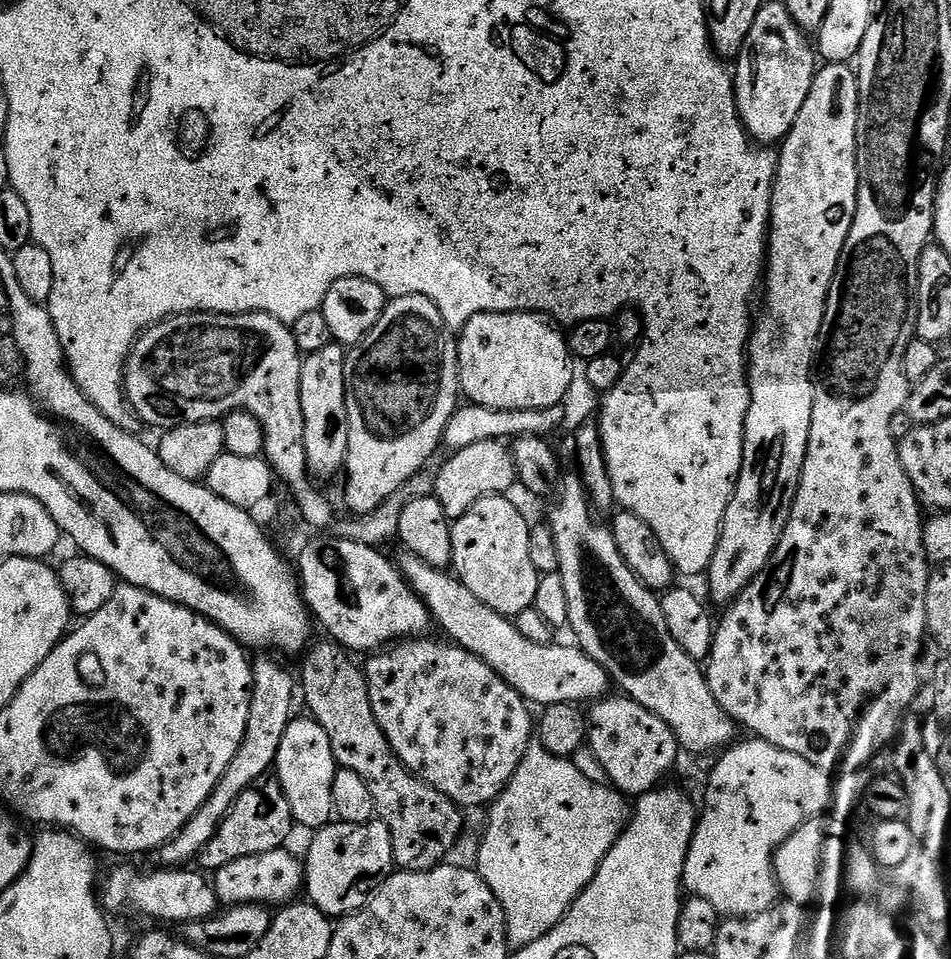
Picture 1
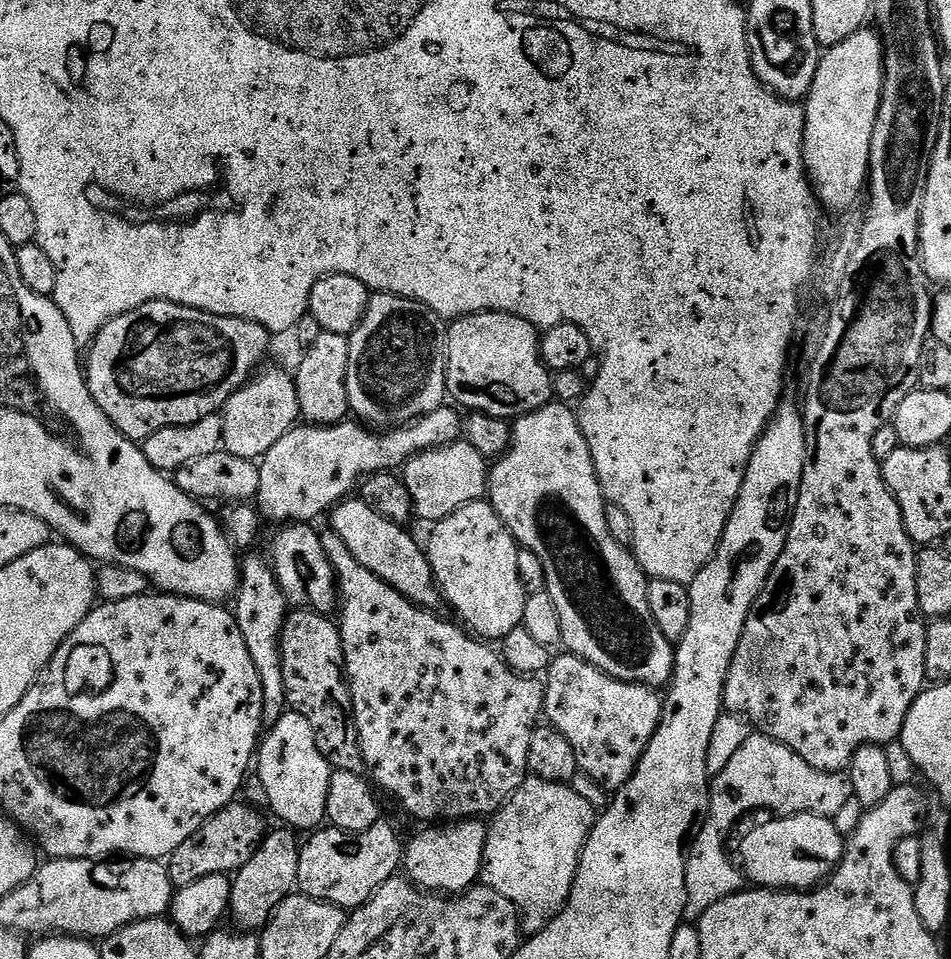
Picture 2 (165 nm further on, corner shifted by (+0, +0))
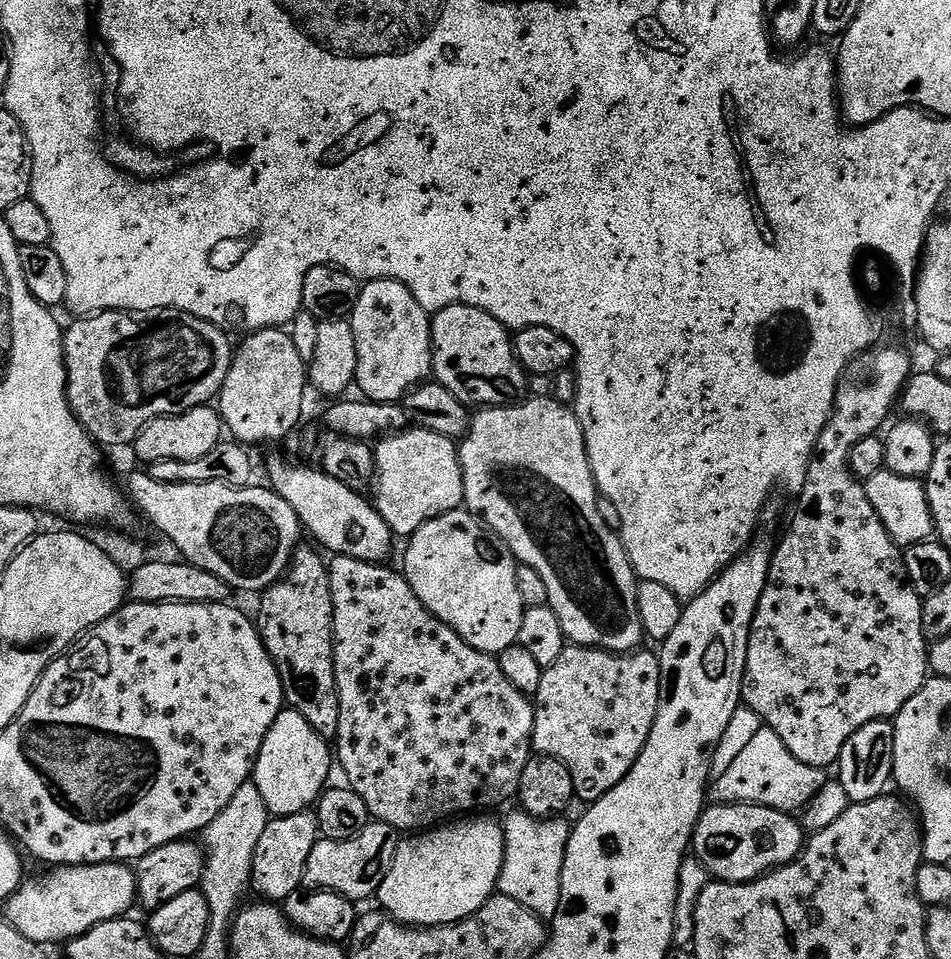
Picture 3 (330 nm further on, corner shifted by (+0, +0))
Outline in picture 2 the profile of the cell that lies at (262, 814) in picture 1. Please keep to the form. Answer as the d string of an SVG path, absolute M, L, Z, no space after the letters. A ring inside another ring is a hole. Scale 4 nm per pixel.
M240 802L226 805L218 814L211 816L194 835L186 838L178 850L167 857L168 876L177 889L190 886L190 882L198 882L198 878L206 878L210 874L235 874L255 854L256 847L264 841L266 827L264 820L256 812L247 812Z

